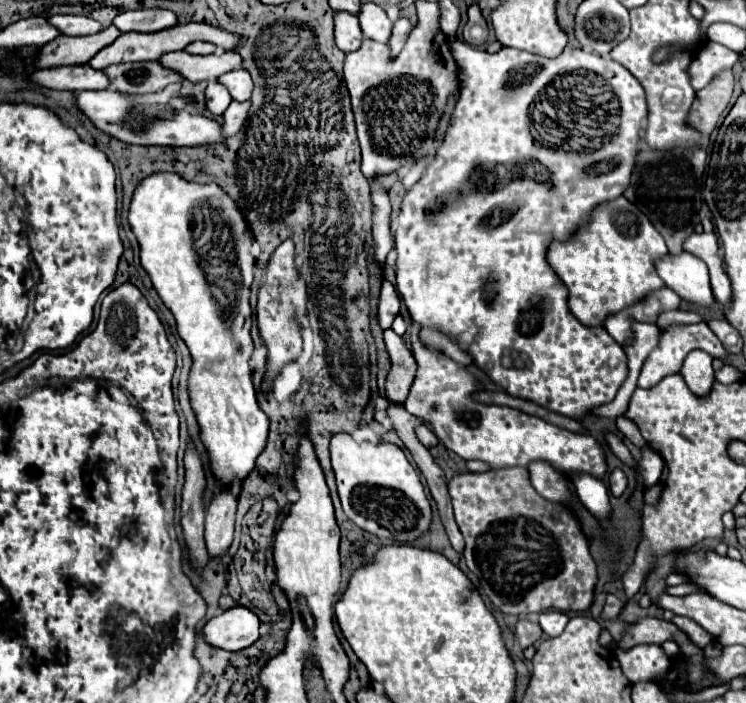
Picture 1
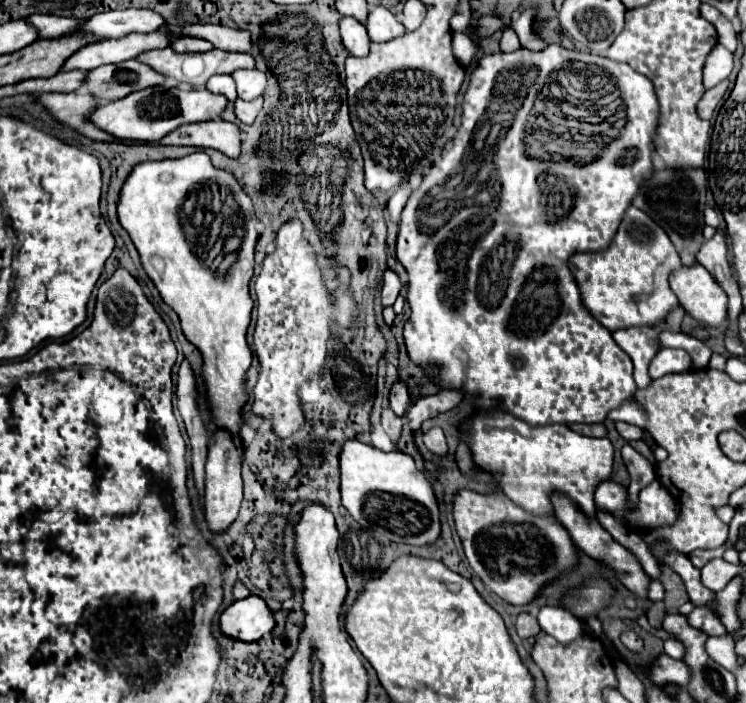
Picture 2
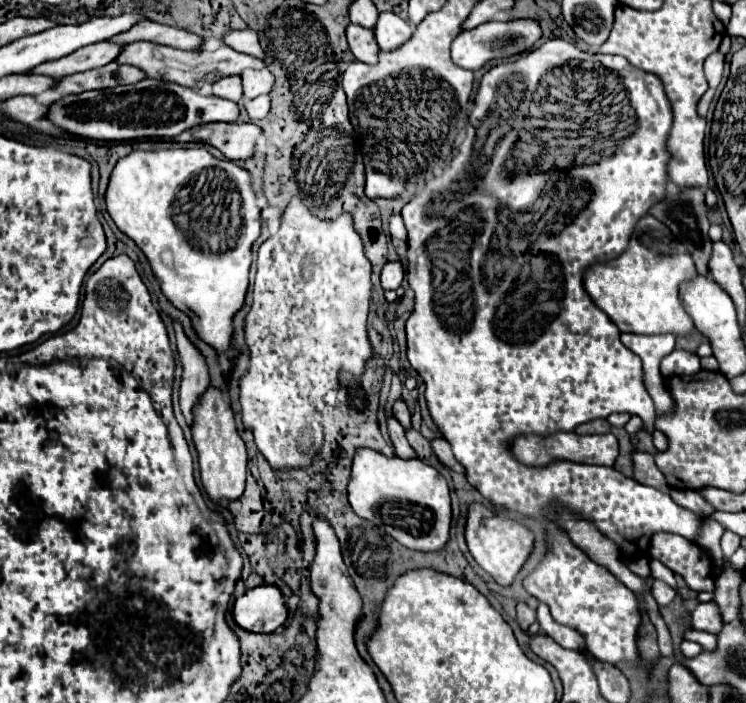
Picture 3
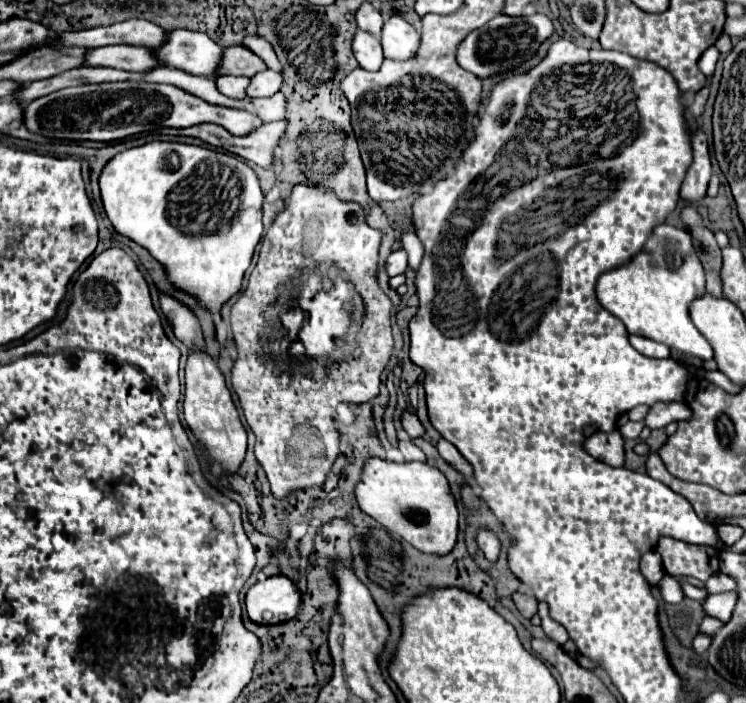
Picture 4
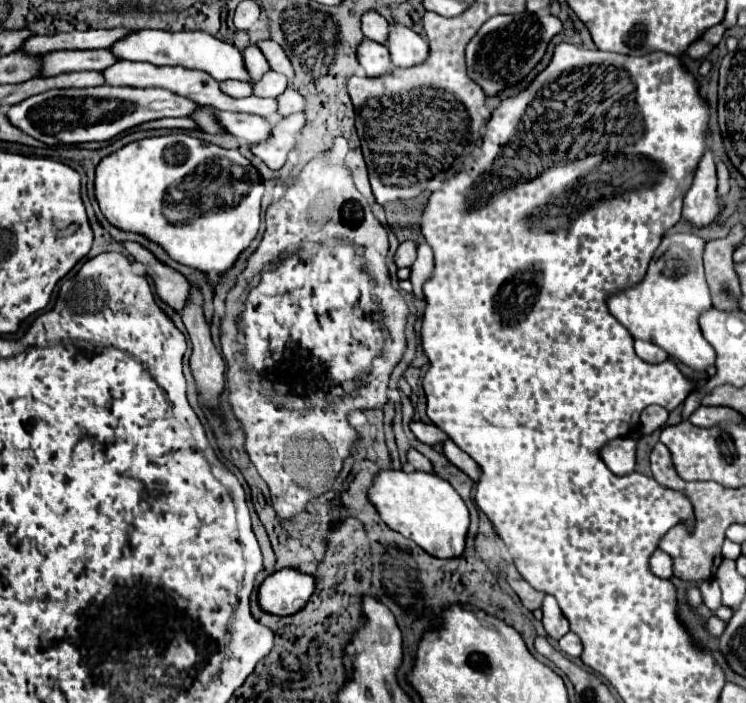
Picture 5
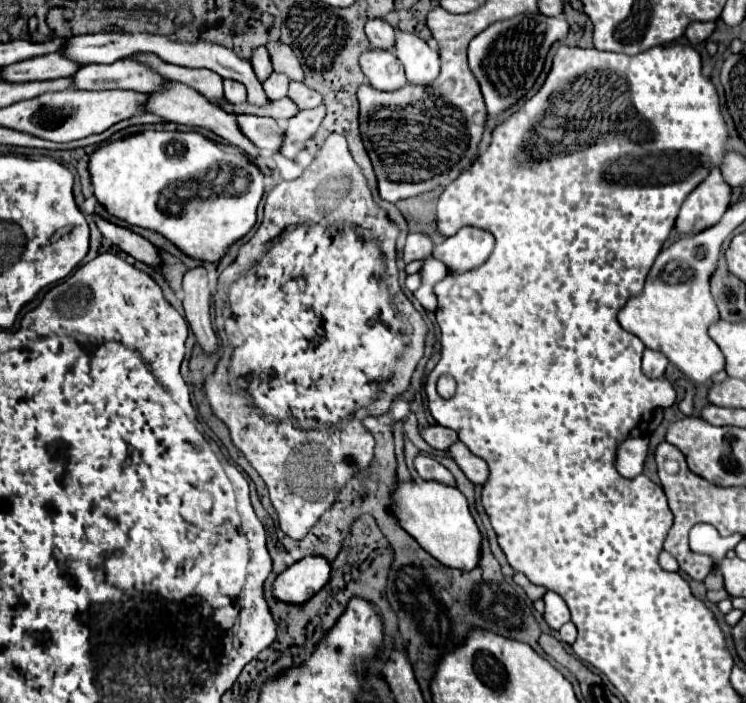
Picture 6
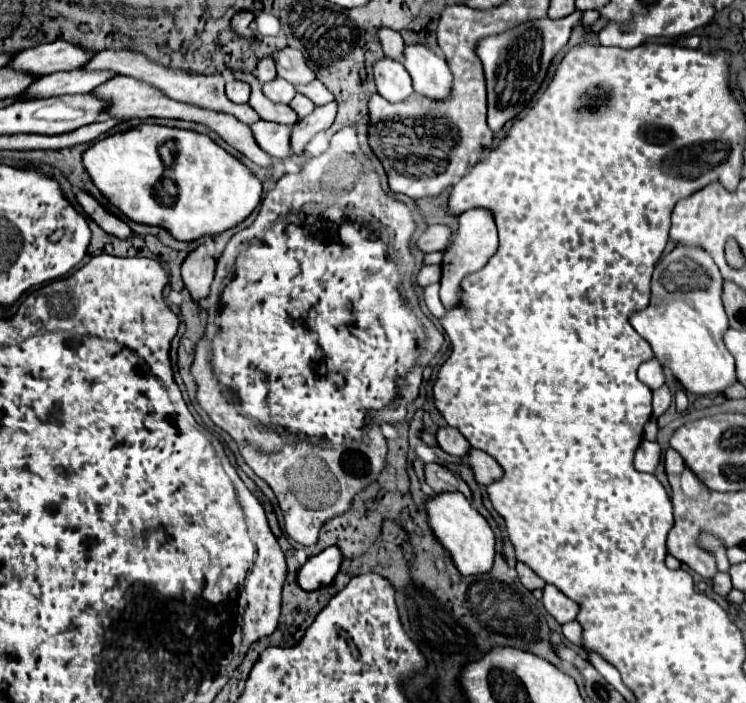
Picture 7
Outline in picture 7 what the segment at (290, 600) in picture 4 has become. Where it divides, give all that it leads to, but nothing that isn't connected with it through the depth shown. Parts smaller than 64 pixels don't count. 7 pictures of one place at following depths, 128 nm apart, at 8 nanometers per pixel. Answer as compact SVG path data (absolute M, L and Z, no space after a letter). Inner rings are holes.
M326 548L320 554L308 558L308 562L300 568L298 584L306 592L328 586L334 580L336 572L340 570L340 564L342 564L340 548Z

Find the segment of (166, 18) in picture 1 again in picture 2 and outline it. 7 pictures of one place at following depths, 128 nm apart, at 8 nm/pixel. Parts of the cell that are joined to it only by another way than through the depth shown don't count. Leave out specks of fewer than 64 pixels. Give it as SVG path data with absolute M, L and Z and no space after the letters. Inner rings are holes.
M120 10L120 12L102 12L90 16L80 24L80 34L94 34L98 38L118 38L134 32L156 32L164 24L164 18L152 10Z

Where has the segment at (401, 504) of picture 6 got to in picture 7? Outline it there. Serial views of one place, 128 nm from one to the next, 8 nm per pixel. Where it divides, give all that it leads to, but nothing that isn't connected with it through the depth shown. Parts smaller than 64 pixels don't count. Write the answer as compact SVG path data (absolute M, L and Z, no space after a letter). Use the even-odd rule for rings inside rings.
M444 492L426 502L426 510L430 516L430 526L434 536L442 542L444 548L450 550L450 556L456 568L464 576L490 572L496 556L496 536L488 524L488 520L466 500L460 492Z

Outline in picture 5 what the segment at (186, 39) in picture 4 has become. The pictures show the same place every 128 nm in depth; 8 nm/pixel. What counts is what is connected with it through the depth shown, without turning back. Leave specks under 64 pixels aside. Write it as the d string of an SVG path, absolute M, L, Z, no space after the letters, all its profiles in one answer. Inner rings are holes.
M136 30L128 36L122 36L116 44L110 46L110 52L118 60L140 60L156 66L182 66L190 70L208 72L214 80L222 82L224 78L236 78L252 84L248 70L244 68L244 58L240 50L232 44L216 40L206 32L166 32L166 30Z

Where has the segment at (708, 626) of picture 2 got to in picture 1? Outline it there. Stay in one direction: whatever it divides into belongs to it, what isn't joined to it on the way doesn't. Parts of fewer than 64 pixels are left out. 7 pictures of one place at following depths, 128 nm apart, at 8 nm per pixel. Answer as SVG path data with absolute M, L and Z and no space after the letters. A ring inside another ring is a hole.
M674 616L672 622L676 622L684 632L688 632L690 640L692 640L696 646L704 648L706 644L712 642L712 636L708 636L708 632L704 632L704 628L700 628L694 620L688 620L688 618L684 618L684 616Z

